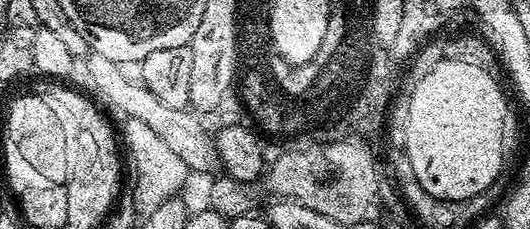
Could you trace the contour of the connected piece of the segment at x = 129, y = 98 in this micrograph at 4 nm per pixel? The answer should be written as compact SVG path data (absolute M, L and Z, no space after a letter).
M90 54L89 62L89 79L93 82L93 87L110 103L113 107L118 107L125 114L125 117L135 121L143 121L143 125L151 125L155 133L175 154L183 157L183 161L189 166L190 172L213 171L219 167L219 156L217 154L217 144L210 128L200 123L198 116L189 109L171 109L171 105L163 105L151 89L147 89L145 84L125 75L126 68L120 63L111 61L102 55Z

